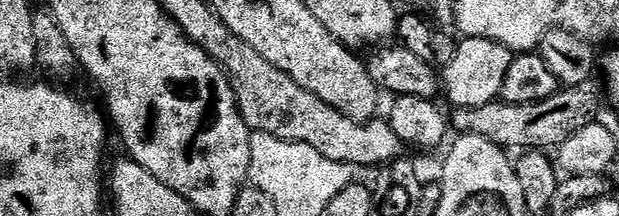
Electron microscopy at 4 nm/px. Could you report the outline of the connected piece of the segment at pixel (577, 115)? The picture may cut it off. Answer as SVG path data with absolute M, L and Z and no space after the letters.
M595 78L587 79L582 85L555 91L546 101L530 101L526 105L497 101L477 107L458 107L451 112L450 127L460 135L481 135L505 149L559 149L578 129L590 125L599 116L596 114L600 111L602 87L596 82Z

